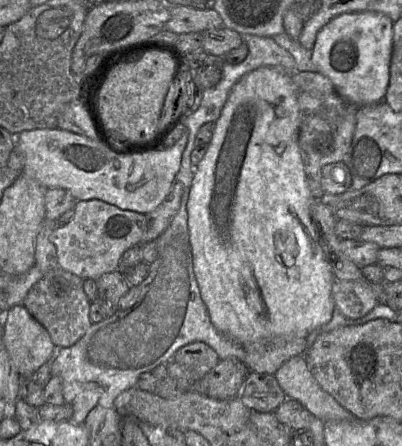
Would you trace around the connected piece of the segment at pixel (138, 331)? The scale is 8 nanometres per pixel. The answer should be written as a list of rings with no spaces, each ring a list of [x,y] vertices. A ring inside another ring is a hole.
[[[189,141],[182,154],[181,166],[175,178],[184,186],[180,208],[167,229],[155,240],[158,257],[149,266],[150,272],[140,284],[141,293],[138,302],[131,309],[119,309],[112,316],[92,324],[85,335],[74,345],[59,350],[51,366],[52,376],[59,376],[62,380],[65,403],[70,404],[73,408],[73,415],[68,421],[72,424],[83,424],[90,411],[97,406],[114,407],[115,399],[123,392],[134,388],[141,374],[152,372],[160,365],[167,365],[180,348],[192,342],[204,342],[217,353],[219,359],[235,358],[247,366],[242,345],[226,338],[213,326],[201,298],[194,272],[193,250],[187,215],[190,188],[197,168],[191,163],[193,148],[194,141]]]

